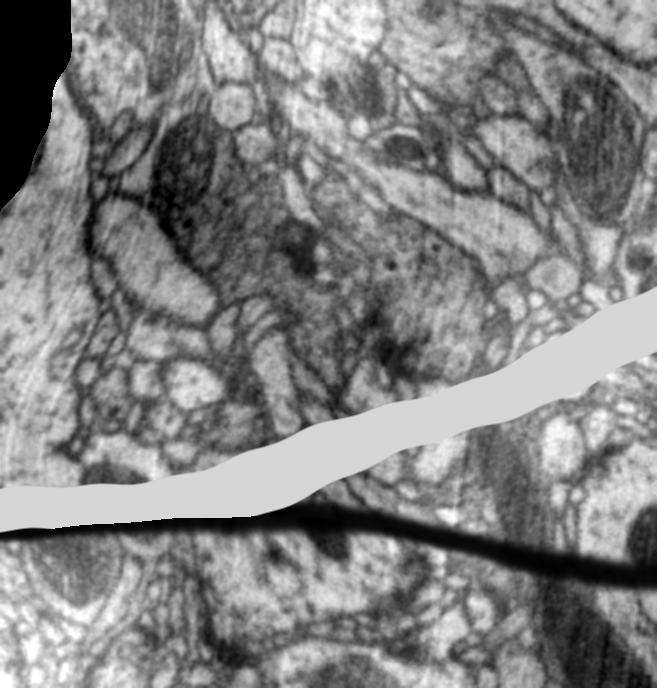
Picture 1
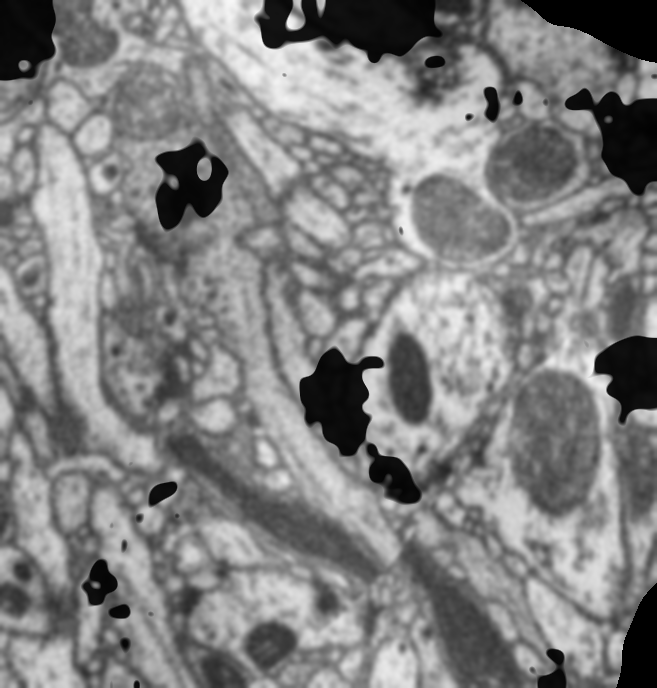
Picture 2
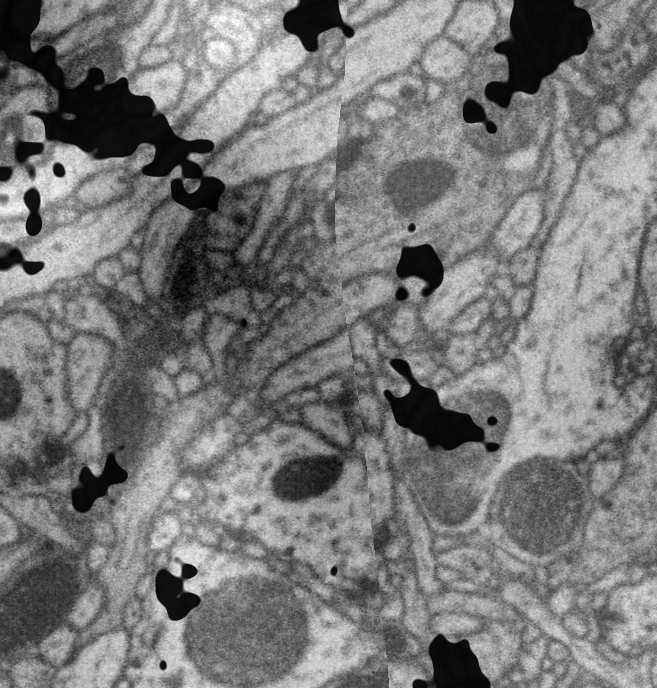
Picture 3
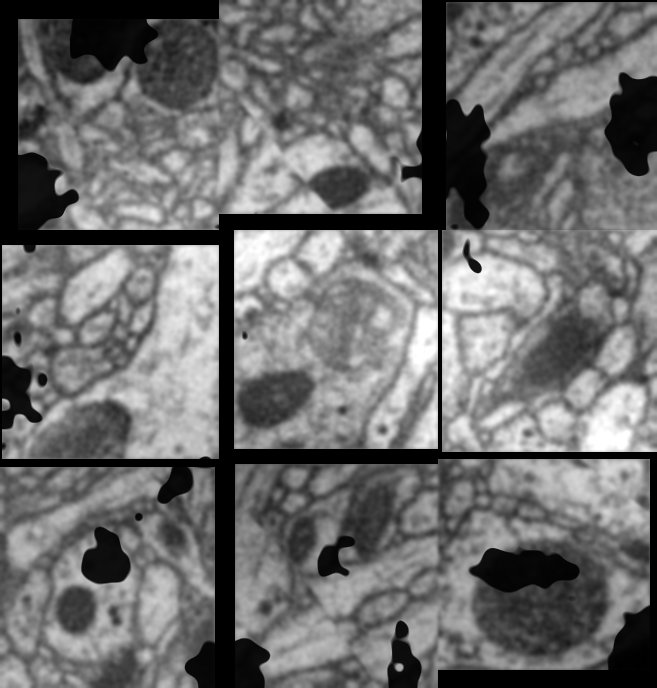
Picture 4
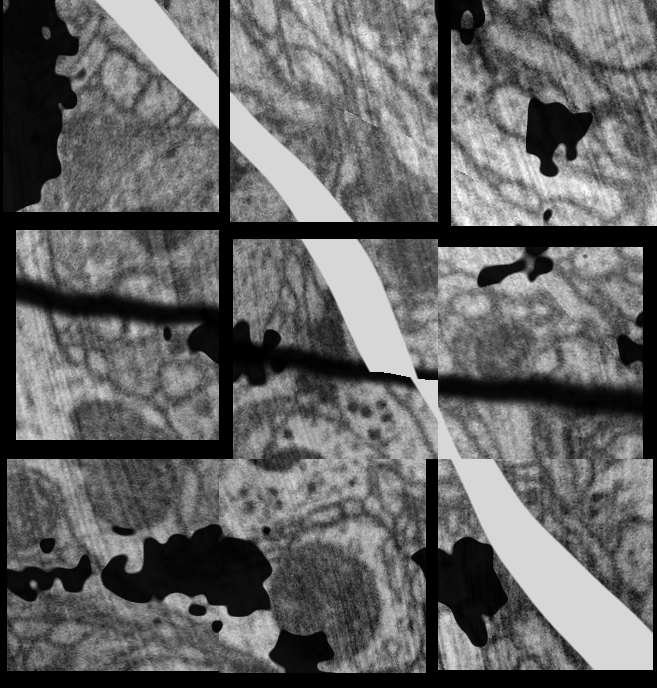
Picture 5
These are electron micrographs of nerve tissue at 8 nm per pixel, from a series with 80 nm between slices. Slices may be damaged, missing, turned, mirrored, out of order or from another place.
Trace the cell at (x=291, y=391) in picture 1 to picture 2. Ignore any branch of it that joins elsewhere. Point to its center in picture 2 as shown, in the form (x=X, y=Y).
(x=315, y=310)

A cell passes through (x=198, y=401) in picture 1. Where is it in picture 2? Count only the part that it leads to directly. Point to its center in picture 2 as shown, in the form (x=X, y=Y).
(x=306, y=211)

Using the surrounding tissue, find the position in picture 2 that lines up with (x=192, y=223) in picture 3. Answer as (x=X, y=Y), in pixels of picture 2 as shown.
(x=120, y=413)

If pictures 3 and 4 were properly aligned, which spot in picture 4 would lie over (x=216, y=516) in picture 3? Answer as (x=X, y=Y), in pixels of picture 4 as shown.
(x=507, y=484)

